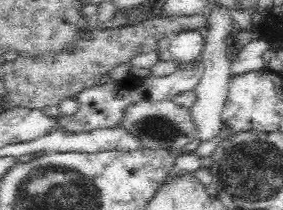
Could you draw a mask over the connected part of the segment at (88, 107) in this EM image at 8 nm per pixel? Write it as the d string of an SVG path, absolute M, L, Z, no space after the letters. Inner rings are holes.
M199 60L188 63L186 66L179 66L167 76L151 76L139 78L129 74L126 79L115 81L109 79L102 85L95 85L89 88L83 88L75 97L78 102L77 110L69 116L59 116L59 123L62 124L60 130L69 132L88 131L100 128L117 128L124 113L124 108L130 102L137 102L145 99L165 100L180 92L192 90L192 88L201 80L204 73L204 64Z

